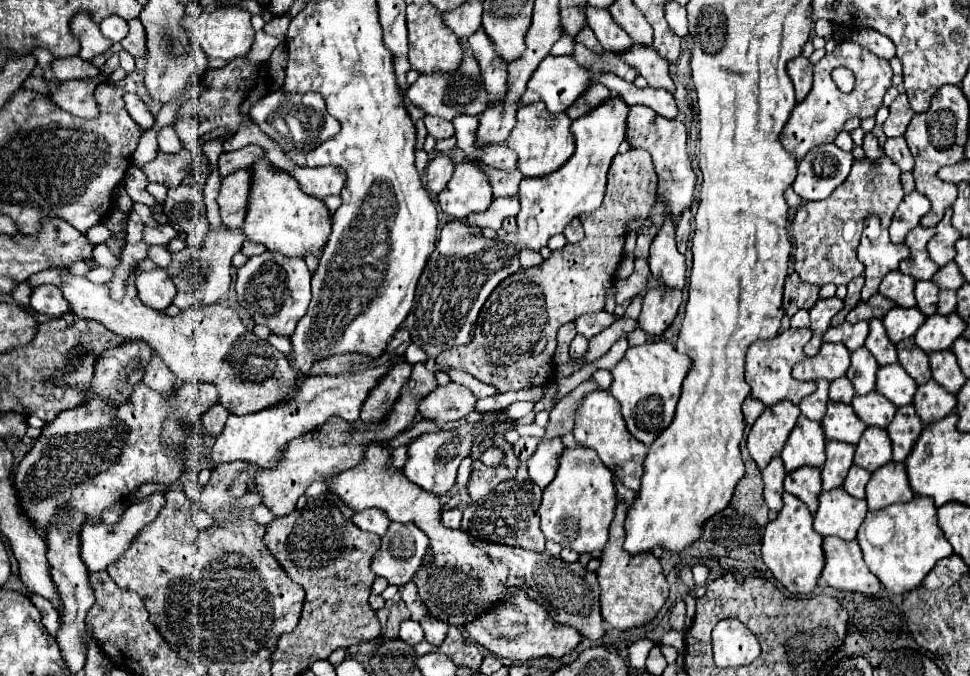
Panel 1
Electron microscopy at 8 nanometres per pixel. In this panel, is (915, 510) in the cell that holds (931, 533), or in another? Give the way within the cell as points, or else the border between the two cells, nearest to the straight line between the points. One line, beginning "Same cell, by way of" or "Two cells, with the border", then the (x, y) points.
Same cell, by way of (921, 523)

